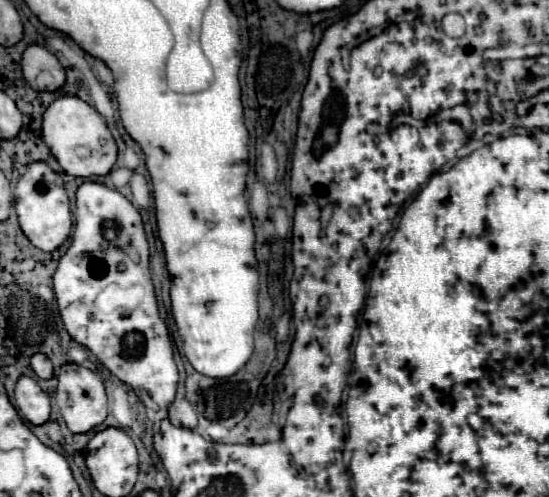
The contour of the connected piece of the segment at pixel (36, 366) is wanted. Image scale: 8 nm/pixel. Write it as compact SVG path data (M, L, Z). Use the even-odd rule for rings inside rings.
M35 354L31 358L31 368L39 378L51 378L53 376L53 364L45 354Z

